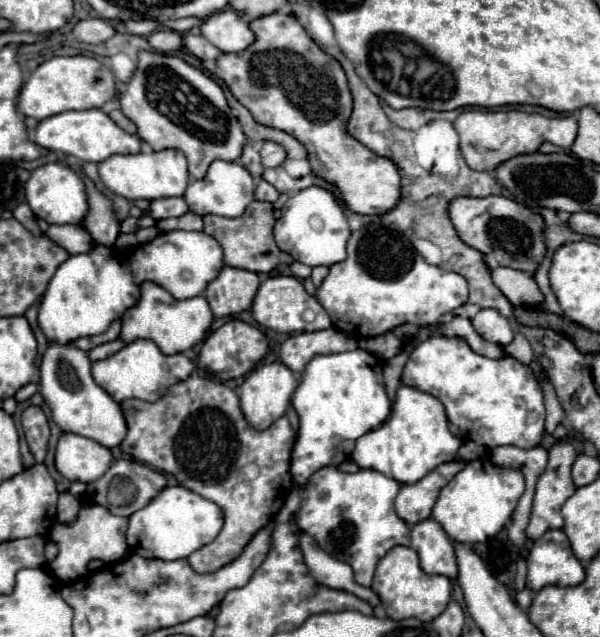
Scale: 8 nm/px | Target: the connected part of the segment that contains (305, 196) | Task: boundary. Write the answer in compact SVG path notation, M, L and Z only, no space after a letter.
M320 187L302 189L288 199L282 213L284 215L274 225L274 239L282 251L290 253L296 261L308 267L330 267L346 259L346 241L350 237L350 227L342 207L330 191Z

